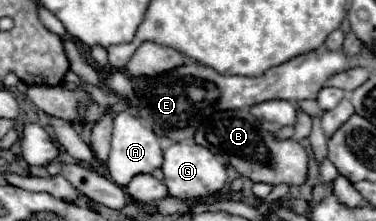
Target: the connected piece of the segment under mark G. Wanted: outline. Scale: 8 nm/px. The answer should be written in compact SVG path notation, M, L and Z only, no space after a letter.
M174 143L164 151L164 183L172 197L176 199L200 199L208 195L216 195L226 187L228 171L226 163L210 153L206 147L200 147L196 143Z

